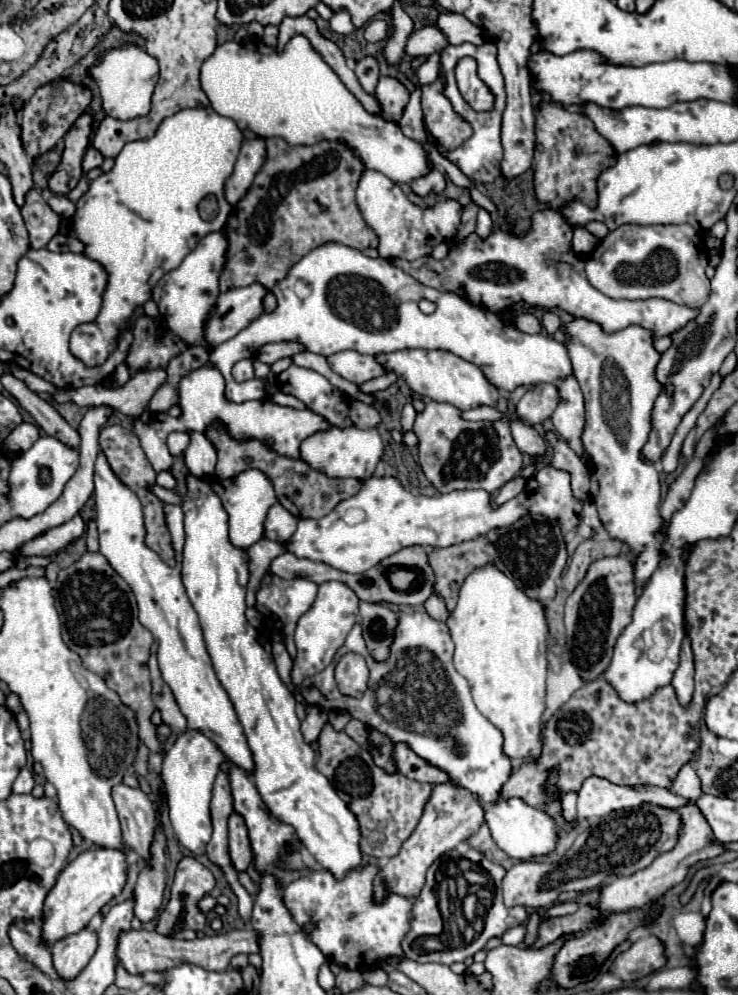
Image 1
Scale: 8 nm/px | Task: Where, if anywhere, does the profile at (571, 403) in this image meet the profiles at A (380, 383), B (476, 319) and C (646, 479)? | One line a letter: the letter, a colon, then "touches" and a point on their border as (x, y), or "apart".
A: apart
B: touches (565, 378)
C: touches (584, 416)

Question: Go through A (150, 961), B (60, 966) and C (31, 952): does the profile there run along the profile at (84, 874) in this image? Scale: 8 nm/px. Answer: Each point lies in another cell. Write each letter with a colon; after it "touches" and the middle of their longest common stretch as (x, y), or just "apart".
A: apart
B: touches (68, 935)
C: touches (40, 935)

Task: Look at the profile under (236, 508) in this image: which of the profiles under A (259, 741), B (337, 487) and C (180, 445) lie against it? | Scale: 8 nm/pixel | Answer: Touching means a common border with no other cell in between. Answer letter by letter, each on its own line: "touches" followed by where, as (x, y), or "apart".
A: touches (227, 517)
B: touches (258, 470)
C: apart

